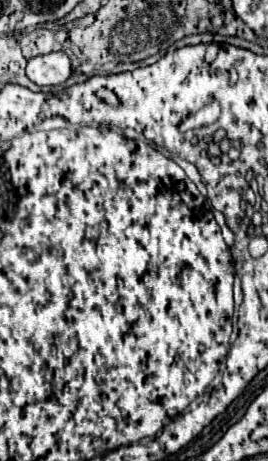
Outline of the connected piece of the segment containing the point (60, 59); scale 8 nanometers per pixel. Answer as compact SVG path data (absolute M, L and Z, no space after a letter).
M52 52L46 56L36 56L28 62L26 74L38 86L62 84L70 78L70 60L64 52Z

